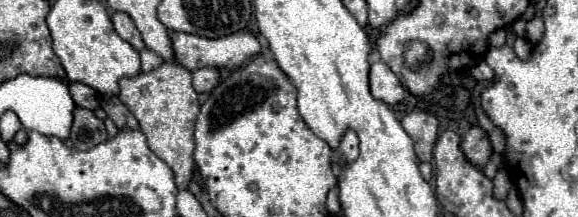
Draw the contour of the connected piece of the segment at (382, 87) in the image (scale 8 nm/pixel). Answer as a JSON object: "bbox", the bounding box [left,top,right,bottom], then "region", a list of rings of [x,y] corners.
{"bbox":[369,62,405,106],"region":[[[373,62],[371,70],[369,70],[369,88],[373,98],[393,106],[397,102],[401,102],[405,88],[401,86],[399,78],[389,70],[389,66],[385,66],[385,62]]]}

